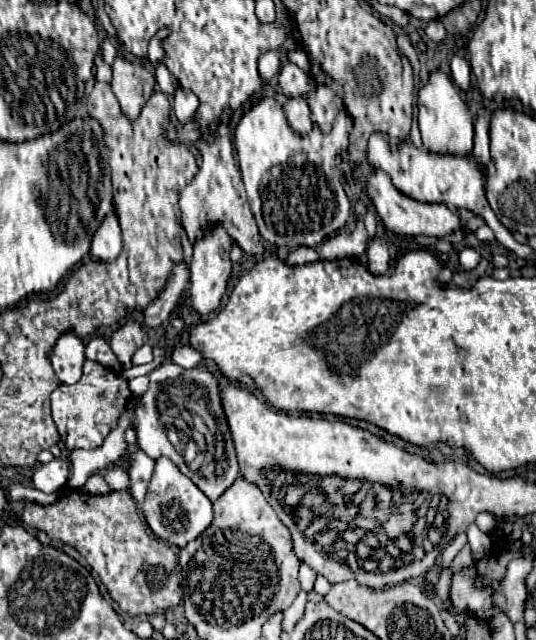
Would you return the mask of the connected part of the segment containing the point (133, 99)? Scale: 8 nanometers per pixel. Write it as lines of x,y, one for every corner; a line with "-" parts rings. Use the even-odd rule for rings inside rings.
116,58
112,70
112,92
120,104
120,110
126,114
126,118
136,120
142,106
154,92
154,74
148,72
144,66
136,66
122,58

